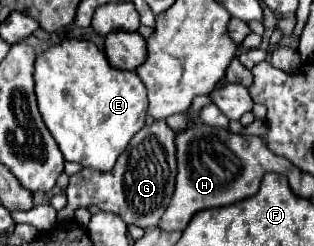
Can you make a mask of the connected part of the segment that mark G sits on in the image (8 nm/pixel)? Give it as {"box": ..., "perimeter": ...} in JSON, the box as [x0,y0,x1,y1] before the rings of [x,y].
{"box":[58,121,178,229],"perimeter":[[[154,121],[152,125],[142,127],[132,137],[132,141],[126,145],[110,173],[84,167],[76,175],[72,175],[70,185],[66,189],[68,205],[62,211],[58,211],[58,221],[70,221],[74,219],[76,209],[96,205],[102,211],[120,215],[128,225],[134,223],[142,229],[154,227],[164,215],[174,193],[178,173],[176,135],[178,131],[174,131],[166,121]]]}

